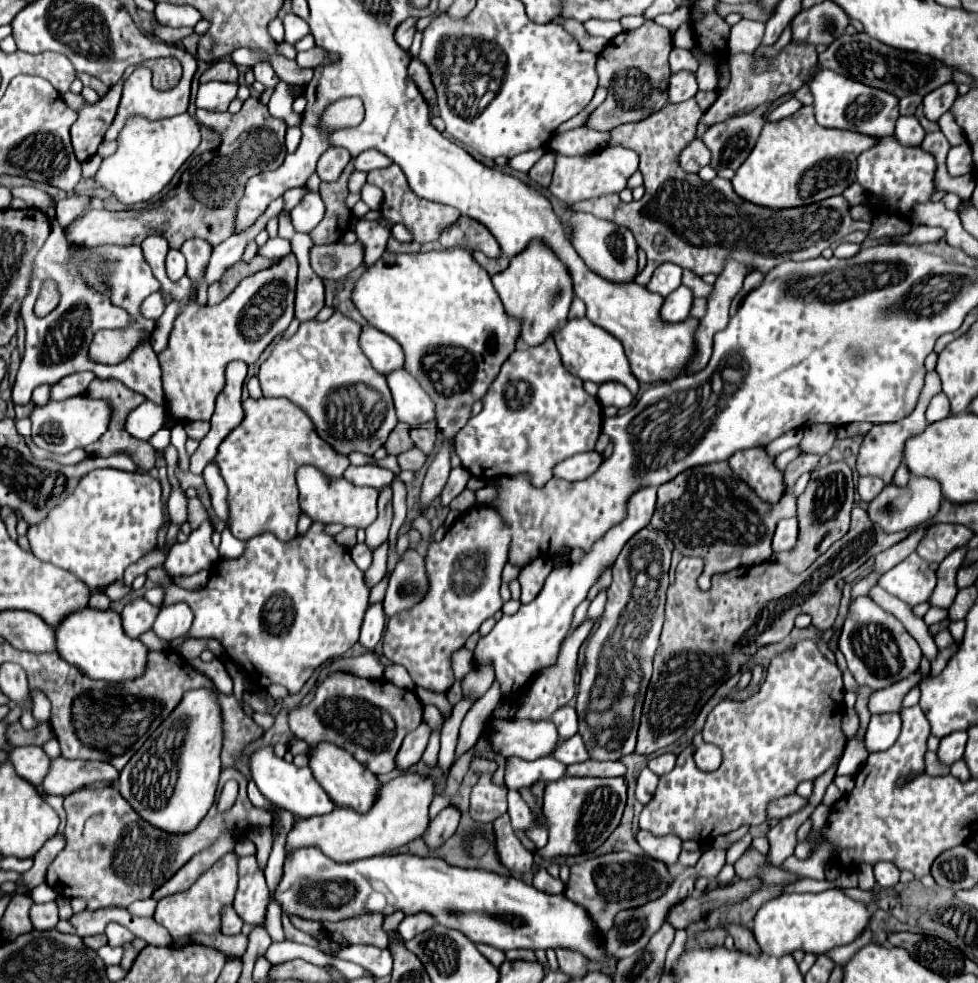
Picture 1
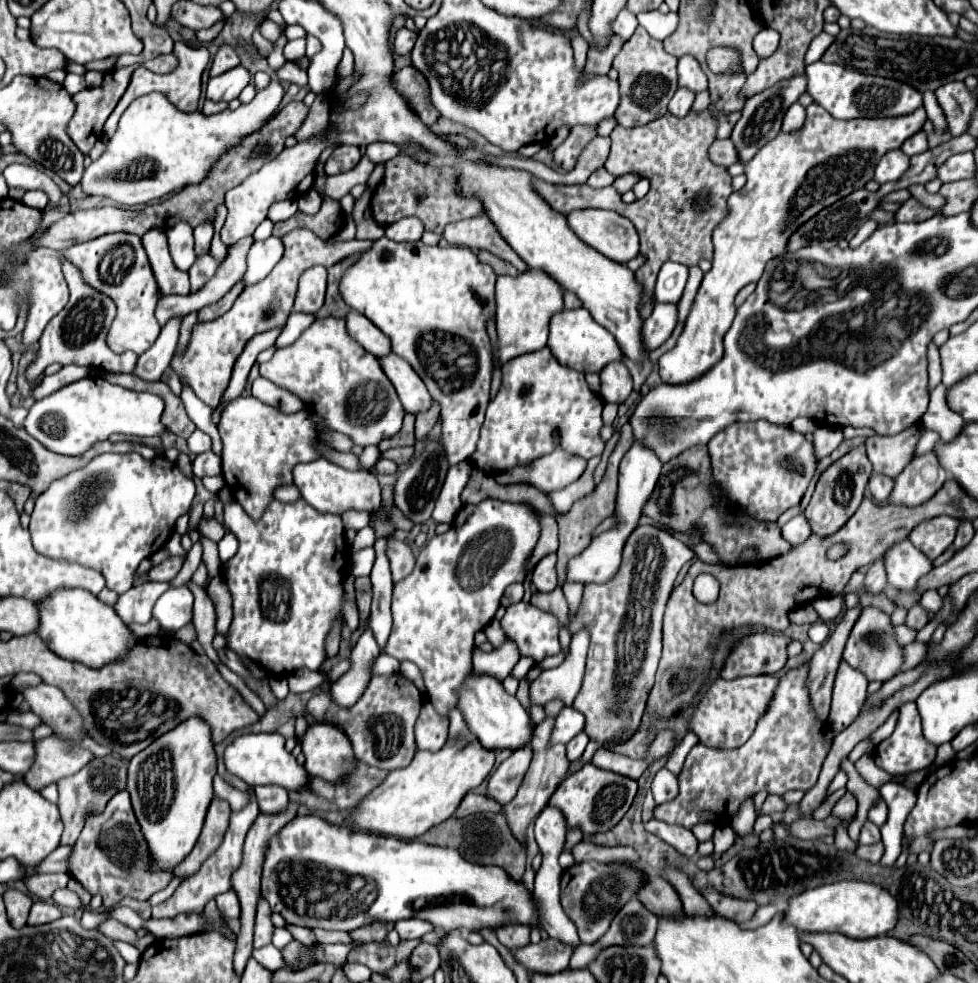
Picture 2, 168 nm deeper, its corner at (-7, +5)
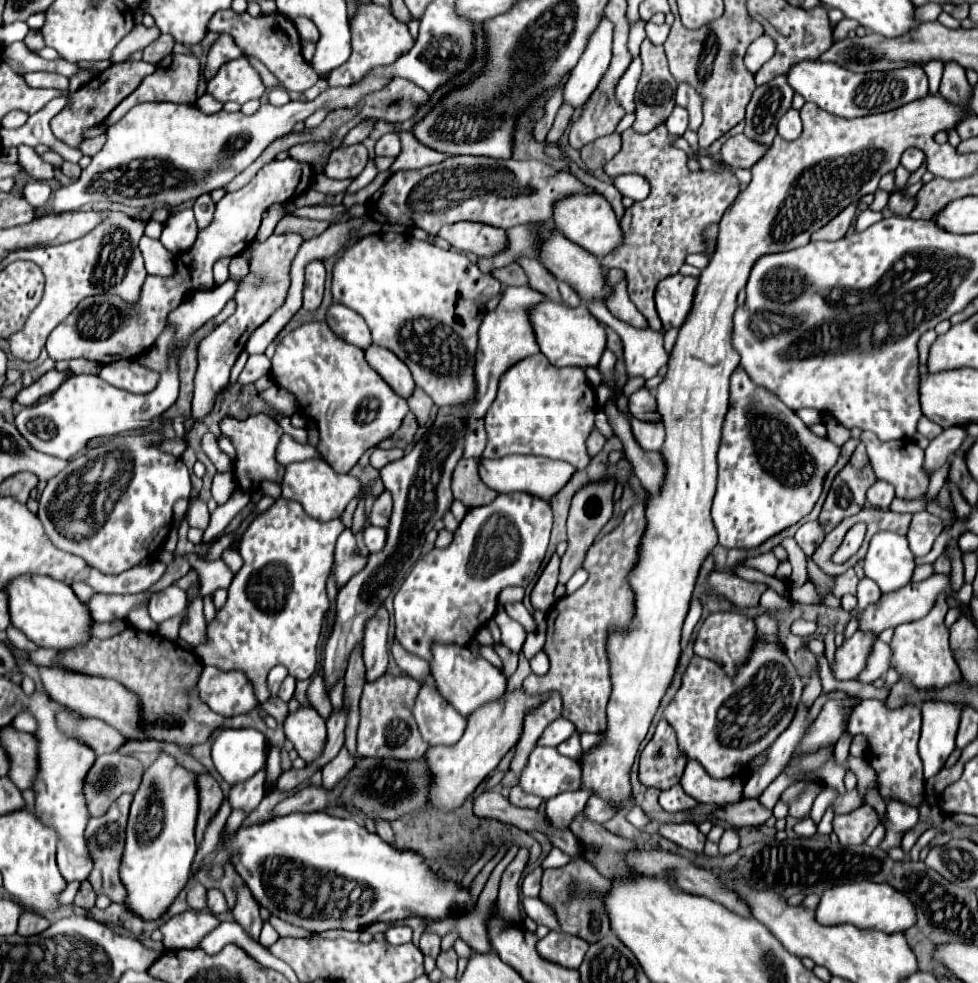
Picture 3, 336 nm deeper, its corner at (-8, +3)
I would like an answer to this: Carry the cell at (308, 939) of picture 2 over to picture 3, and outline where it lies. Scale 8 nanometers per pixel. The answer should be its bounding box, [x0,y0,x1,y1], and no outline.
[268,916,306,936]

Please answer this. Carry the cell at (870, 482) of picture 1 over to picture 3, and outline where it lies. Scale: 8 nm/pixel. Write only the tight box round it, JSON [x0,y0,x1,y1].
[868,480,894,510]

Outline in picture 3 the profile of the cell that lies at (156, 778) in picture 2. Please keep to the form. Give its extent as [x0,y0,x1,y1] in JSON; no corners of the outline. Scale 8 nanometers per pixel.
[120,752,198,922]

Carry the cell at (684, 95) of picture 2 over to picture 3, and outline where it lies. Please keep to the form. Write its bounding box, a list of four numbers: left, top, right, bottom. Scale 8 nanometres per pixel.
[666,106,688,136]

